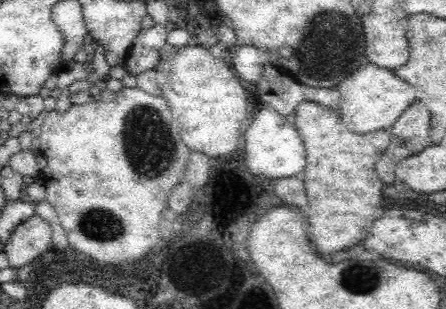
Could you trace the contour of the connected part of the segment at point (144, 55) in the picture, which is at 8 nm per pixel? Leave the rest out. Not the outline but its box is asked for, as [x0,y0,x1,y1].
[126,24,167,77]

